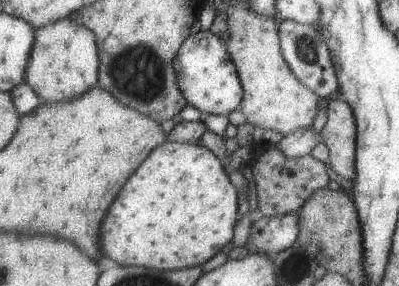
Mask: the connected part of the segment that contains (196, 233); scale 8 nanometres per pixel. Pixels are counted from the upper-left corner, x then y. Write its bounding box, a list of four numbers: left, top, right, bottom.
[98,141,237,270]

